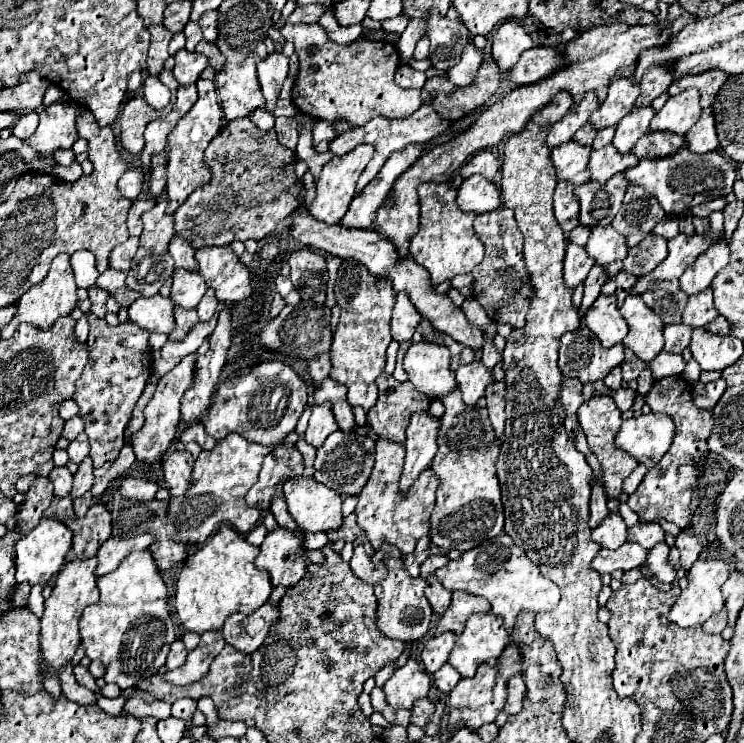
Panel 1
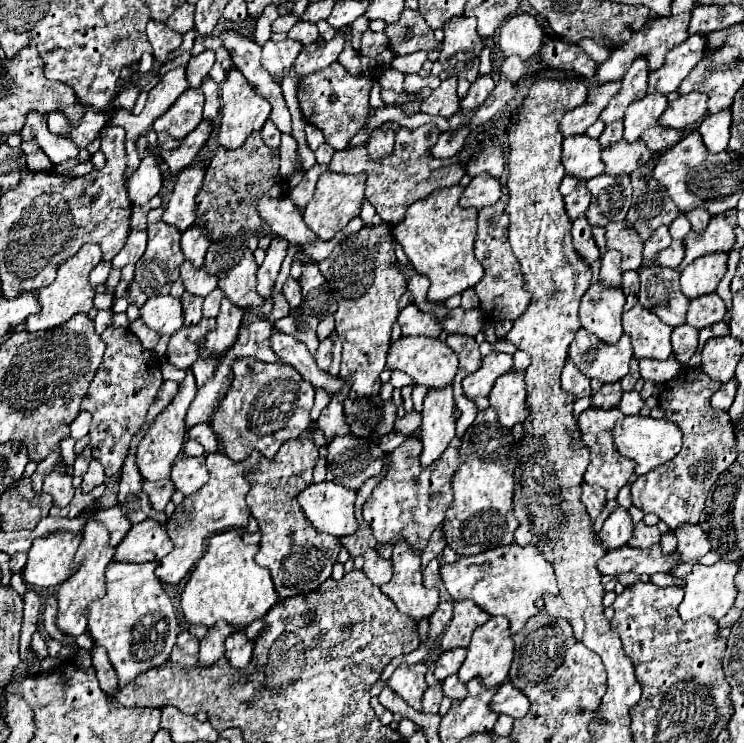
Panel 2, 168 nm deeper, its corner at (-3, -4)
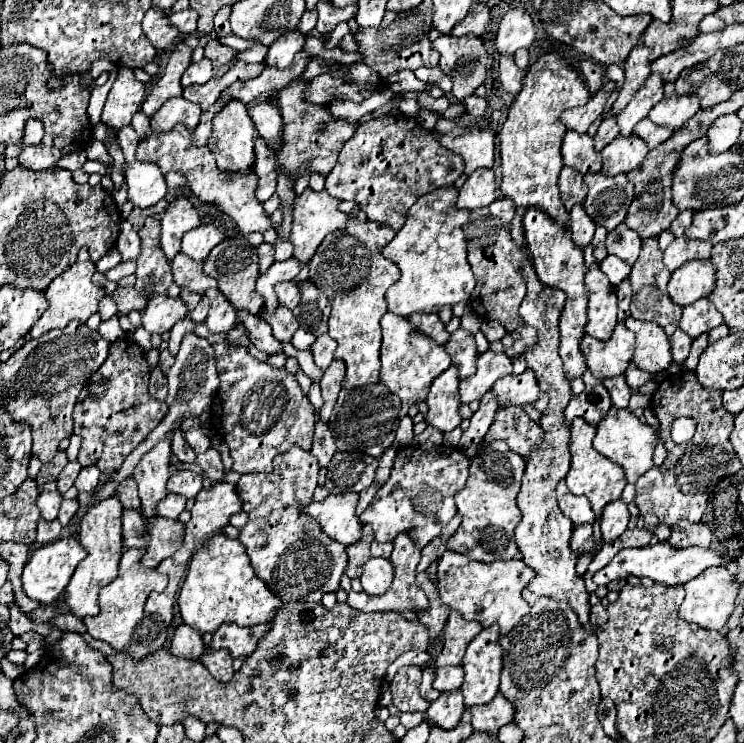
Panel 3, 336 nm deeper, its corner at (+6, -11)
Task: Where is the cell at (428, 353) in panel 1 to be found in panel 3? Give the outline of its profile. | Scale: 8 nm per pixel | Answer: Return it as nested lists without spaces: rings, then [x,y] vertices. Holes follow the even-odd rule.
[[[385,313],[381,319],[383,329],[383,343],[381,343],[381,373],[379,381],[389,387],[389,391],[397,393],[403,401],[403,405],[413,405],[415,401],[423,401],[429,385],[435,377],[439,377],[449,365],[451,359],[445,353],[445,349],[437,343],[433,343],[427,335],[421,335],[415,327],[407,323],[407,319],[401,319],[399,315]]]

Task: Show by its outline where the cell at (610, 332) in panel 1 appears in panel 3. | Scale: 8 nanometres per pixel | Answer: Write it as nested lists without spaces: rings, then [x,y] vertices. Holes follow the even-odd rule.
[[[593,265],[585,275],[585,287],[589,289],[587,325],[585,333],[607,341],[617,325],[617,295],[615,287],[605,279],[605,273]]]

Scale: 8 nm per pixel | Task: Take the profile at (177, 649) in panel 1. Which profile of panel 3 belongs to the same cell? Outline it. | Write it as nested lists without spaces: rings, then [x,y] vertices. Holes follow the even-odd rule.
[[[179,625],[173,639],[171,639],[171,655],[177,655],[181,659],[199,659],[205,651],[205,645],[201,641],[201,633],[193,631],[191,627]]]

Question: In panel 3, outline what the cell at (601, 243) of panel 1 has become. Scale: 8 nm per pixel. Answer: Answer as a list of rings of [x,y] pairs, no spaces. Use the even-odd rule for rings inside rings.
[[[621,223],[613,231],[607,233],[605,247],[607,247],[607,253],[613,253],[615,257],[633,265],[641,251],[641,239],[637,233],[633,233],[633,229],[629,229],[625,223]]]

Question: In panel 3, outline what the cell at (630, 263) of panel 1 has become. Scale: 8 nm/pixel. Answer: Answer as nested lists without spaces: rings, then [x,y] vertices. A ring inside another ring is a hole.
[[[679,237],[675,239],[665,251],[663,251],[663,263],[669,271],[679,269],[685,261],[691,259],[709,259],[711,257],[711,243],[699,241],[699,239],[687,239],[687,237]]]

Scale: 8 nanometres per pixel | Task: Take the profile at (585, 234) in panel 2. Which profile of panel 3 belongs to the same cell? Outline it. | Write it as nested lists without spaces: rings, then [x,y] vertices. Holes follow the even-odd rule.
[[[573,207],[573,211],[569,213],[571,215],[571,225],[569,225],[569,231],[571,231],[571,239],[573,243],[579,247],[579,249],[585,249],[587,245],[591,245],[591,239],[593,239],[593,233],[595,233],[595,223],[585,215],[585,209],[583,207]]]

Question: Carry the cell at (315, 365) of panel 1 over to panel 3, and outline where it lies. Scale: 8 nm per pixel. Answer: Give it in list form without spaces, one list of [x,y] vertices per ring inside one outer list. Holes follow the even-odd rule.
[[[323,333],[323,335],[319,335],[319,337],[317,337],[317,341],[313,343],[311,351],[313,351],[315,365],[317,365],[319,369],[329,367],[329,363],[333,361],[335,347],[337,347],[337,341],[335,341],[335,339],[331,339],[327,333]]]

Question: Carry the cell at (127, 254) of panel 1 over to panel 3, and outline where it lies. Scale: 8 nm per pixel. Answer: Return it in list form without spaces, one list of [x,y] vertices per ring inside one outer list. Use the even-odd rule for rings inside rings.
[[[127,221],[121,223],[121,233],[115,243],[117,251],[121,253],[121,261],[135,261],[141,253],[141,237],[137,233],[139,229]]]

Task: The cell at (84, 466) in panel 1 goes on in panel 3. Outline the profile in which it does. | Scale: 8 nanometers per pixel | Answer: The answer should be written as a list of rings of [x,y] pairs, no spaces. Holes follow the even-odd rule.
[[[83,467],[79,477],[75,479],[75,487],[79,493],[95,493],[99,487],[99,477],[101,473],[97,471],[97,467]]]

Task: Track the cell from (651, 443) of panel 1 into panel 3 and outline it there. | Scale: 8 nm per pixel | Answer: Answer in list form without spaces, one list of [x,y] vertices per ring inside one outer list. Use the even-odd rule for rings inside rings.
[[[617,407],[609,409],[605,419],[597,425],[597,435],[593,439],[593,447],[601,455],[605,455],[607,459],[611,459],[613,463],[623,467],[629,483],[635,483],[639,479],[639,475],[643,475],[645,471],[649,471],[653,467],[653,451],[655,451],[657,443],[659,443],[659,435],[657,435],[655,427],[641,423],[631,411],[617,409]]]

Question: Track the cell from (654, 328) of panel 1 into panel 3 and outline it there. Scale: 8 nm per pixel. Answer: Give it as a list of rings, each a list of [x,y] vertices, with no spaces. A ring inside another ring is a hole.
[[[631,317],[625,319],[625,327],[637,335],[633,363],[643,371],[657,373],[671,365],[671,349],[669,337],[657,323],[649,321],[633,321]]]

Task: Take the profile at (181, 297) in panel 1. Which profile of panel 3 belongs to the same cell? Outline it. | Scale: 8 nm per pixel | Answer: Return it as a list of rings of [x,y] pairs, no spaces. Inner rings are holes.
[[[177,255],[173,259],[173,279],[181,289],[189,289],[199,295],[205,295],[211,287],[217,289],[217,281],[203,273],[203,263],[197,263],[187,255]]]

